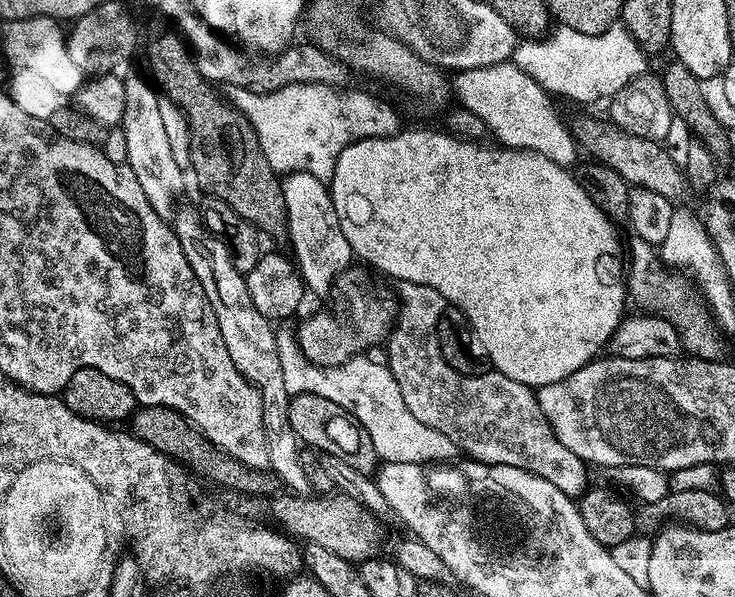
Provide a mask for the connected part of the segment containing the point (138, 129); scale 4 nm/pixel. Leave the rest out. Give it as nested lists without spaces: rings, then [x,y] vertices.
[[[125,75],[123,77],[126,106],[122,129],[124,128],[124,148],[128,151],[126,163],[134,176],[138,178],[138,186],[142,186],[142,192],[146,194],[146,198],[154,206],[156,212],[168,218],[173,215],[177,207],[176,195],[184,184],[184,176],[180,173],[183,172],[182,165],[174,162],[169,137],[162,123],[161,93],[147,79],[145,80],[140,76]]]

